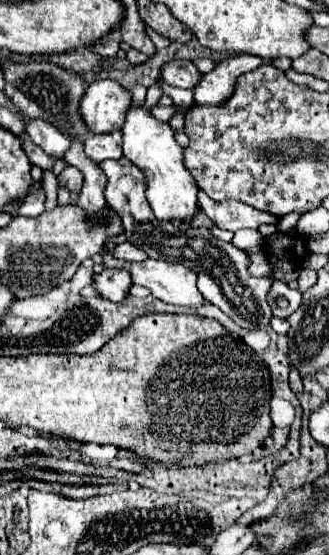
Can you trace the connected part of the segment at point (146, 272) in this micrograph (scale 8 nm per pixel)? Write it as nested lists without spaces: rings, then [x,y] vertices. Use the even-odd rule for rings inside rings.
[[[101,248],[101,256],[103,256],[103,266],[105,268],[123,268],[131,274],[131,280],[133,284],[139,284],[139,286],[145,286],[151,290],[151,294],[155,298],[161,298],[163,302],[169,302],[169,304],[177,304],[177,306],[197,306],[197,304],[203,304],[203,296],[201,292],[197,290],[197,284],[195,284],[195,272],[185,268],[183,264],[175,264],[175,262],[167,262],[167,260],[151,260],[147,258],[145,262],[121,262],[119,258],[113,258],[113,252],[109,248]]]

